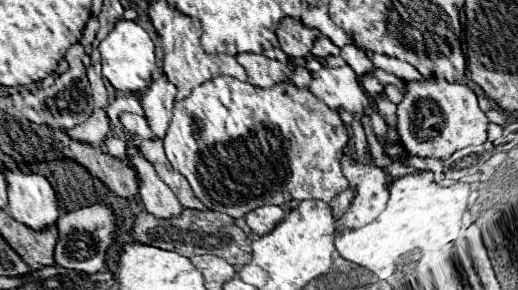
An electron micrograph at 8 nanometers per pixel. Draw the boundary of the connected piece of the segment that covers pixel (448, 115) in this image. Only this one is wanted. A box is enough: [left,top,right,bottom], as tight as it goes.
[396,79,490,159]

